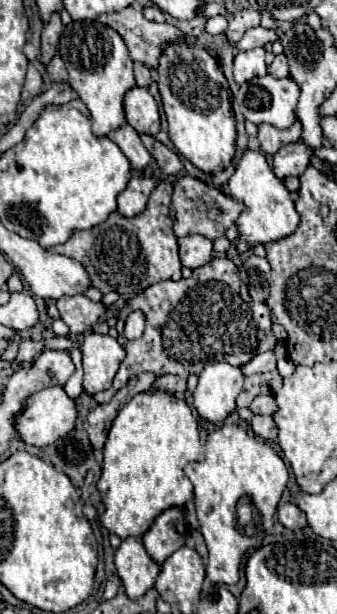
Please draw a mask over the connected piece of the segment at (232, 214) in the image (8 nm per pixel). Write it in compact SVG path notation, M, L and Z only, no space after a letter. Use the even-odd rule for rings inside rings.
M184 175L184 177L180 177L176 181L172 199L174 199L172 201L172 217L174 217L174 233L176 233L176 237L186 237L186 235L198 233L198 235L204 235L204 237L214 241L214 239L222 237L224 231L236 223L238 215L244 209L234 199L226 197L218 189L212 189L206 183L198 181L198 179L190 177L190 175ZM210 203L212 203L212 209L208 209Z

